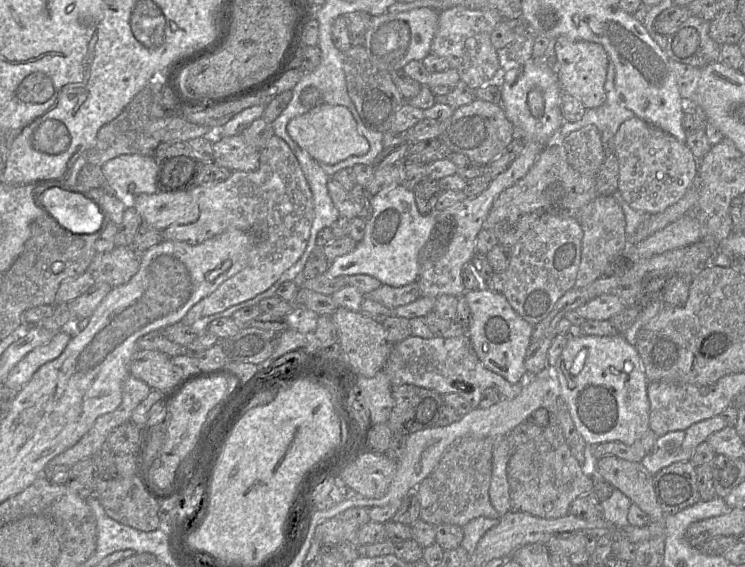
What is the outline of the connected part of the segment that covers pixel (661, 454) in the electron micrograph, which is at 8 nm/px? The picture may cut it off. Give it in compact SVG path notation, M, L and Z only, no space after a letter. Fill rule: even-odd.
M717 415L695 423L685 430L668 432L657 438L651 452L641 463L654 476L675 462L688 462L699 444L727 426L725 419Z

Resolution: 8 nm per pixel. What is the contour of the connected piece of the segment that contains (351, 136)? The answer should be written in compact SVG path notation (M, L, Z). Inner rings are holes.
M317 105L292 118L286 129L292 140L318 163L333 165L351 156L363 156L369 151L369 143L359 134L353 115L341 105Z

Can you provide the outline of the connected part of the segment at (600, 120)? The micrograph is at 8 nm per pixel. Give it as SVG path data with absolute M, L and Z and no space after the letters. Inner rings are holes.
M609 59L608 70L606 74L604 90L606 94L605 102L592 109L586 109L583 116L574 122L563 122L558 137L565 137L573 131L576 131L586 125L594 125L601 135L603 143L613 142L614 136L620 125L634 117L634 113L624 107L616 93L615 85L615 69L612 61Z

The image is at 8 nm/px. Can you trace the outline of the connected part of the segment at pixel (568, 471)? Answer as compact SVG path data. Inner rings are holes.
M549 424L543 432L525 444L514 447L507 465L511 511L521 511L543 519L569 514L571 503L593 491L588 470L572 455L558 424Z

